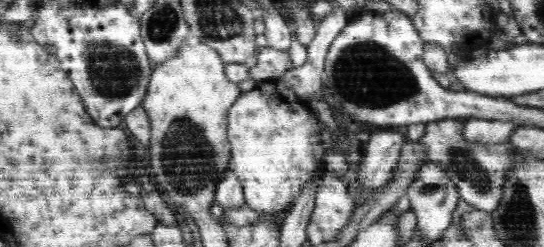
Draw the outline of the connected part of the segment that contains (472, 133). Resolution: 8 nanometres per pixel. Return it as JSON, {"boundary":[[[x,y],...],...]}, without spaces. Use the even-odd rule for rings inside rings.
{"boundary":[[[469,119],[463,125],[464,138],[472,145],[496,145],[508,143],[508,136],[520,123],[500,120]]]}

